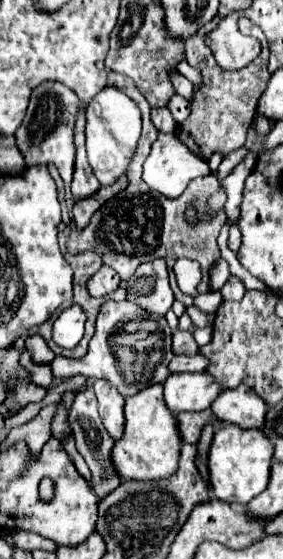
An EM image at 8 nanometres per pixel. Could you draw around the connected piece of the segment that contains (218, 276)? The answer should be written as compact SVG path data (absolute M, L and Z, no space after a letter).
M220 258L220 260L212 266L212 270L210 270L212 290L220 290L220 288L224 286L224 282L228 280L228 276L230 276L230 266L228 266L228 262L226 262L224 258Z

